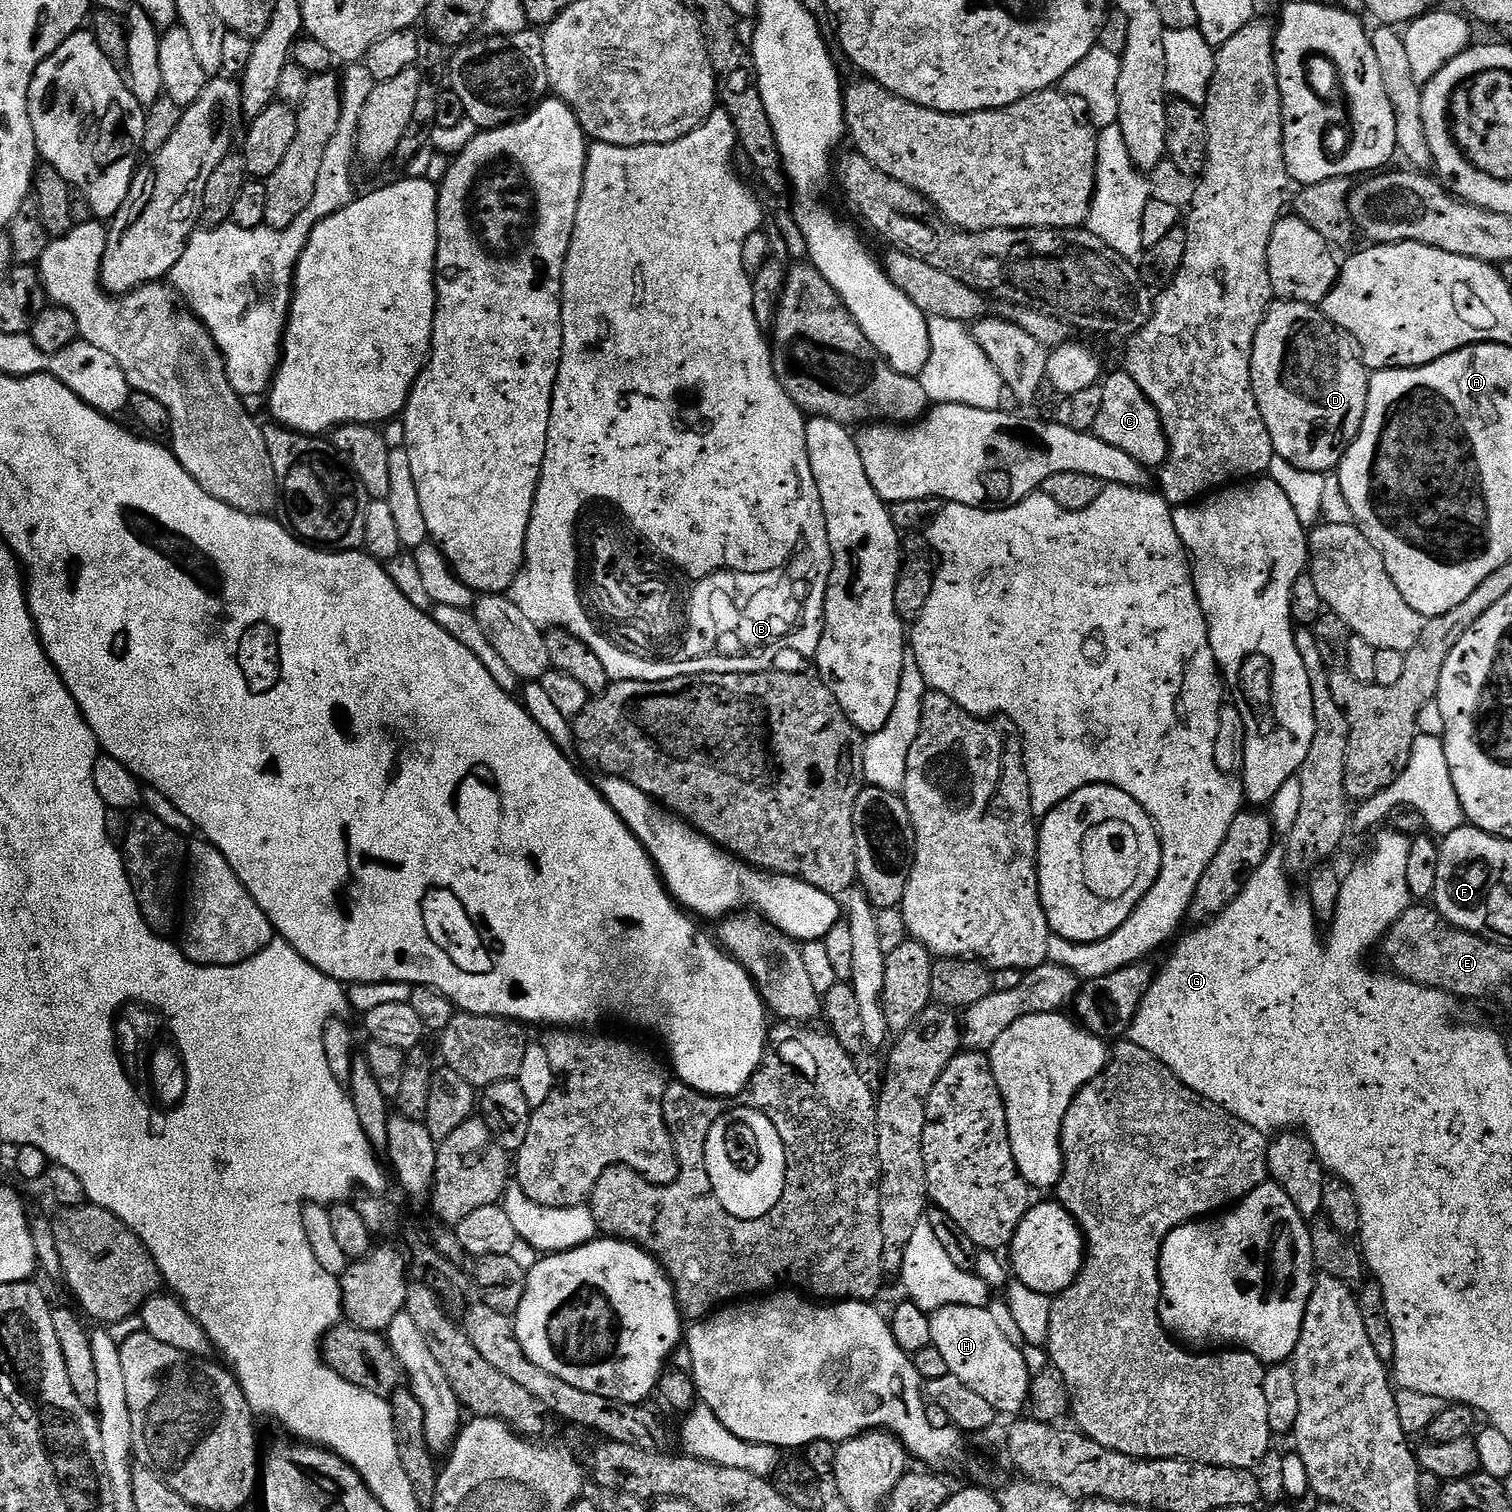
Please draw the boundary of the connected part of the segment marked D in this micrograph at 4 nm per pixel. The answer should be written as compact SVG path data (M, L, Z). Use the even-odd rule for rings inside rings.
M1277 299L1269 304L1262 326L1258 326L1258 334L1254 338L1254 346L1252 347L1252 389L1254 390L1254 398L1256 399L1262 422L1266 422L1266 430L1270 430L1273 453L1281 456L1290 466L1294 466L1298 470L1323 474L1335 473L1344 460L1345 454L1348 453L1348 448L1352 444L1353 438L1360 433L1362 418L1366 414L1369 375L1369 369L1365 368L1363 359L1359 351L1354 347L1353 341L1345 333L1341 332L1336 325L1325 318L1323 311L1317 305L1282 299Z

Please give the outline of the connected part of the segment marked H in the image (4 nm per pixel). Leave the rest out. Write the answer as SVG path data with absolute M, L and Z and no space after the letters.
M948 1305L931 1313L931 1318L932 1347L942 1353L942 1358L946 1361L951 1376L958 1378L958 1382L966 1382L966 1386L970 1386L970 1390L974 1390L974 1394L978 1394L978 1398L986 1398L986 1402L990 1402L990 1406L994 1406L994 1410L998 1414L1004 1415L1005 1412L1005 1417L1012 1418L1023 1413L1029 1403L1030 1377L1026 1366L1026 1358L1022 1348L1014 1346L1002 1334L989 1309L987 1307L975 1308L970 1305Z

